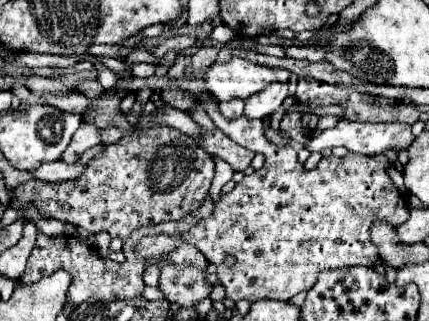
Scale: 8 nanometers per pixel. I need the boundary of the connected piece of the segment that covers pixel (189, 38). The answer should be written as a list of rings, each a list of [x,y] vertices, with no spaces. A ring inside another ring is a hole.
[[[175,35],[175,37],[169,37],[169,39],[163,39],[161,41],[161,45],[157,45],[155,49],[153,49],[153,53],[157,55],[157,57],[163,57],[167,51],[171,51],[171,49],[175,49],[175,51],[183,51],[183,49],[189,49],[189,47],[193,47],[195,45],[195,35]]]

